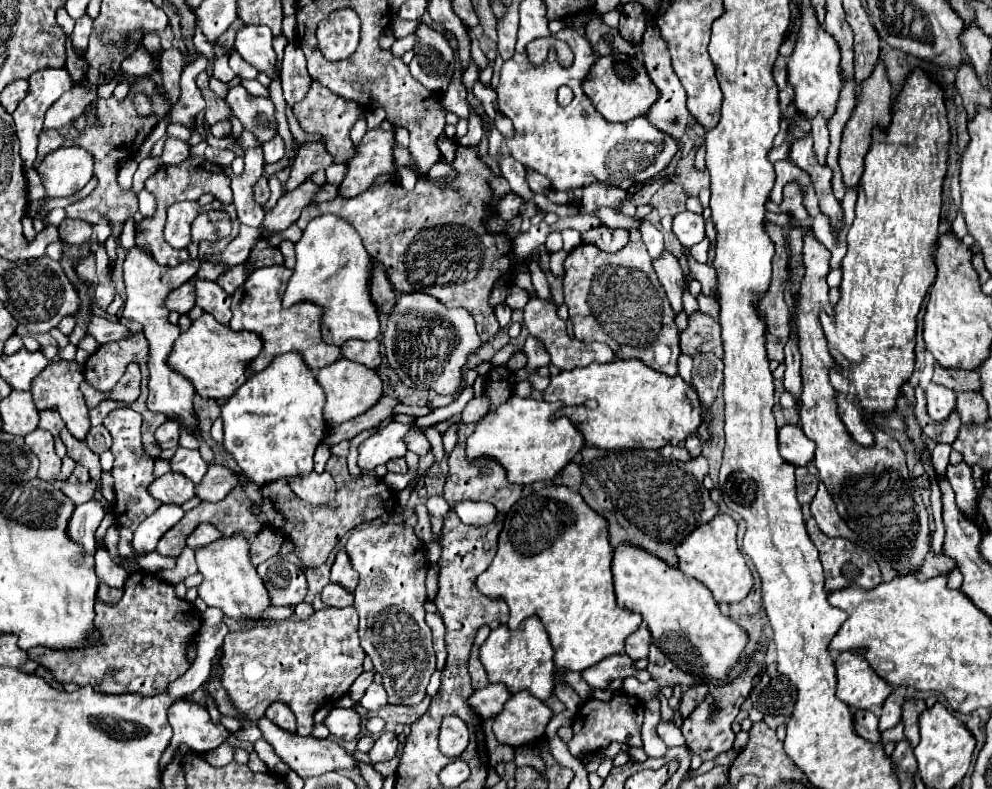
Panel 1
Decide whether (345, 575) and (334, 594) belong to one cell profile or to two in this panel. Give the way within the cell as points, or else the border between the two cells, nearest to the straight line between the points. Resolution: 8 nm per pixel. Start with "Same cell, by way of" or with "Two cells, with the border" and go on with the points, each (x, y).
Two cells, with the border (331, 582), (339, 583), (340, 585), (342, 585), (342, 587), (344, 587), (344, 589), (353, 592)

